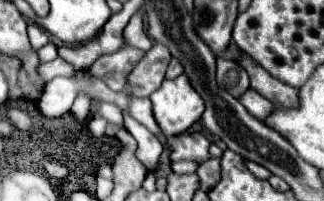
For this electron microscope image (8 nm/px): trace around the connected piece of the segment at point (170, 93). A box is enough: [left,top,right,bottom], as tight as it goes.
[150,75,204,137]

